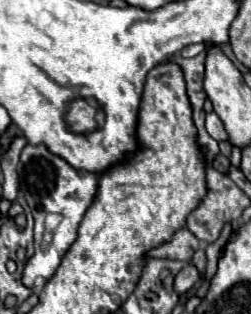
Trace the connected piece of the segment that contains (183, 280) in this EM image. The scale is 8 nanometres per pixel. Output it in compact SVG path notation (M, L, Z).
M189 263L187 267L183 267L183 269L177 273L177 277L175 277L175 283L173 283L175 291L177 291L179 295L187 293L187 291L189 291L189 289L195 285L197 277L199 277L199 271L197 271L197 267L195 267L193 263Z

